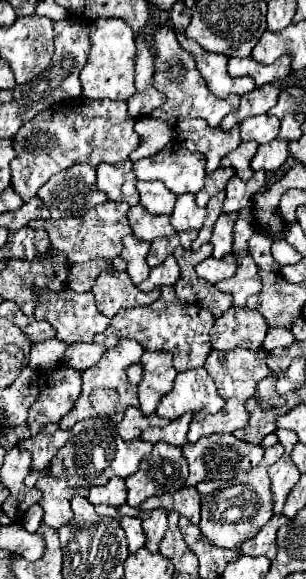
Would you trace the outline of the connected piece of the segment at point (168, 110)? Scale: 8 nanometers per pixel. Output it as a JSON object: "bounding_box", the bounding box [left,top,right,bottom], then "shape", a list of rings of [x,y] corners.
{"bounding_box":[150,28,240,126],"shape":[[[160,28],[154,34],[154,48],[156,48],[156,72],[154,72],[154,86],[166,94],[166,102],[162,108],[156,112],[150,112],[150,116],[164,120],[166,124],[180,124],[186,118],[204,118],[210,126],[220,126],[220,120],[230,114],[232,110],[238,108],[240,98],[230,96],[230,98],[216,98],[212,92],[206,88],[204,78],[200,76],[194,60],[190,58],[188,52],[184,52],[176,40],[176,34],[172,28]]]}

